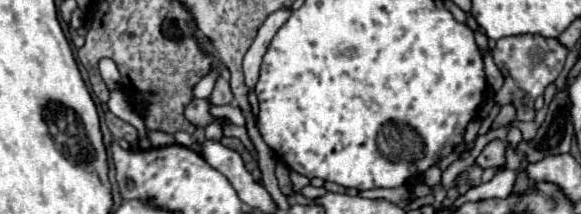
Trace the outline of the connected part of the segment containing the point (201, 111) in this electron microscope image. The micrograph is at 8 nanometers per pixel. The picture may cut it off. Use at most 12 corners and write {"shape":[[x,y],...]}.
{"shape":[[194,99],[186,119],[196,127],[214,123],[208,99]]}

